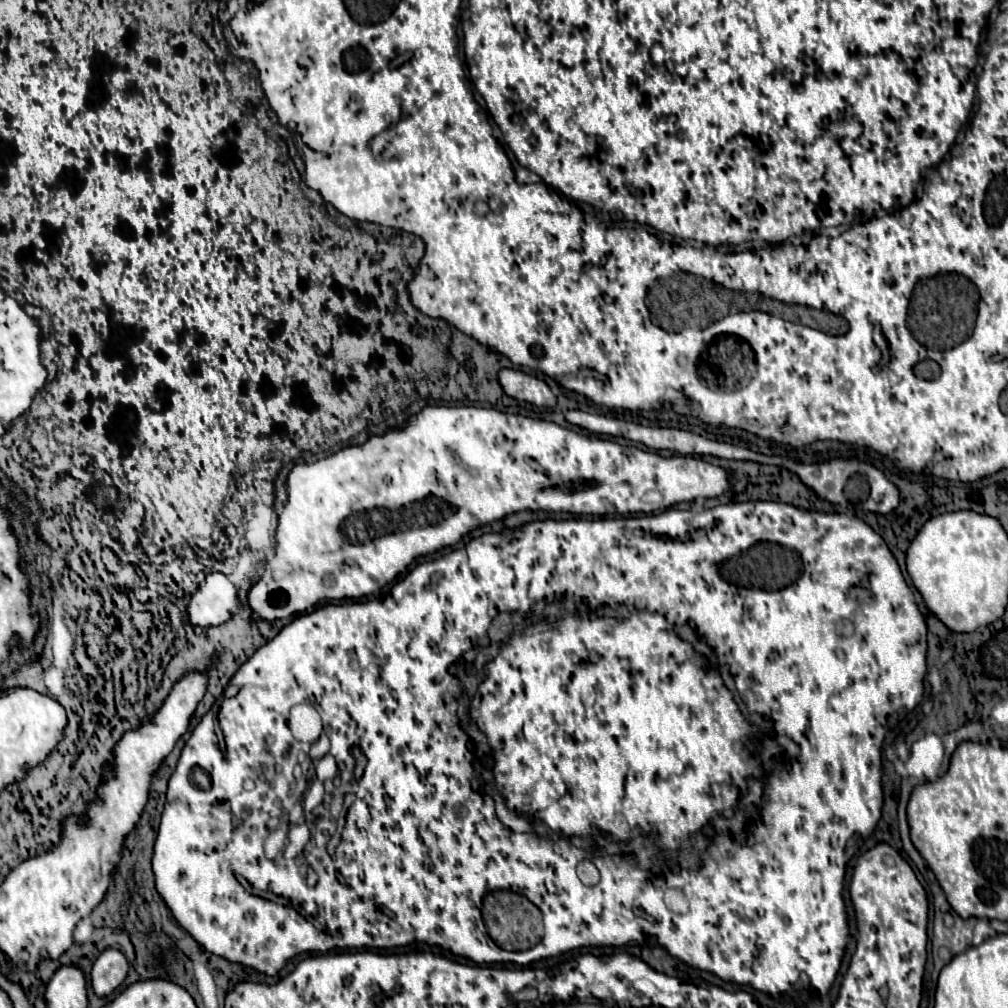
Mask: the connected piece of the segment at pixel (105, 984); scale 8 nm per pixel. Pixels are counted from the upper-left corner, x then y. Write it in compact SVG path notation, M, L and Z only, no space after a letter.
M115 948L103 950L91 970L91 986L93 986L95 994L111 996L113 990L123 984L123 980L127 976L127 968L129 968L129 964L119 950L115 950Z

